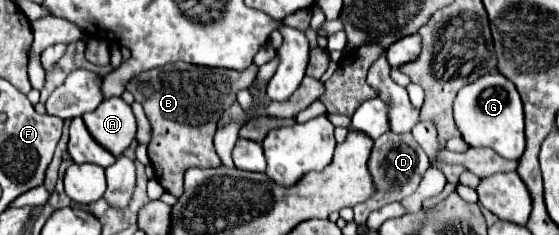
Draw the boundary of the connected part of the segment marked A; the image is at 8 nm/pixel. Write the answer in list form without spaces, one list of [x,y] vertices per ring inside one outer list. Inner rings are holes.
[[[108,98],[82,118],[94,140],[114,156],[120,156],[136,136],[136,118],[122,98]]]

